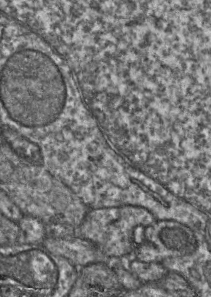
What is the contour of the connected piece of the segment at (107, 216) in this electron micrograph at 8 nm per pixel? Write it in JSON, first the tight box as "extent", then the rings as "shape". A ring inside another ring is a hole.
{"extent":[77,206,156,261],"shape":[[[119,206],[89,209],[82,224],[77,228],[77,234],[94,243],[109,261],[127,260],[133,255],[136,244],[133,232],[137,226],[150,226],[156,222],[154,215],[139,206]]]}

